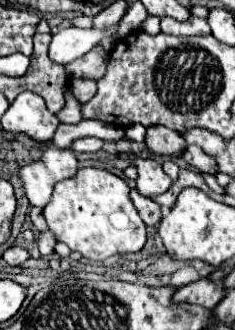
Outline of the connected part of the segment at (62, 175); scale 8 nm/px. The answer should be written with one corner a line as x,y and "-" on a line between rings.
97,137
77,139
71,145
71,149
41,147
43,155
37,161
19,166
19,177
30,205
43,209
53,195
55,183
73,177
77,173
77,153
81,151
91,153
99,151
101,147
103,141

